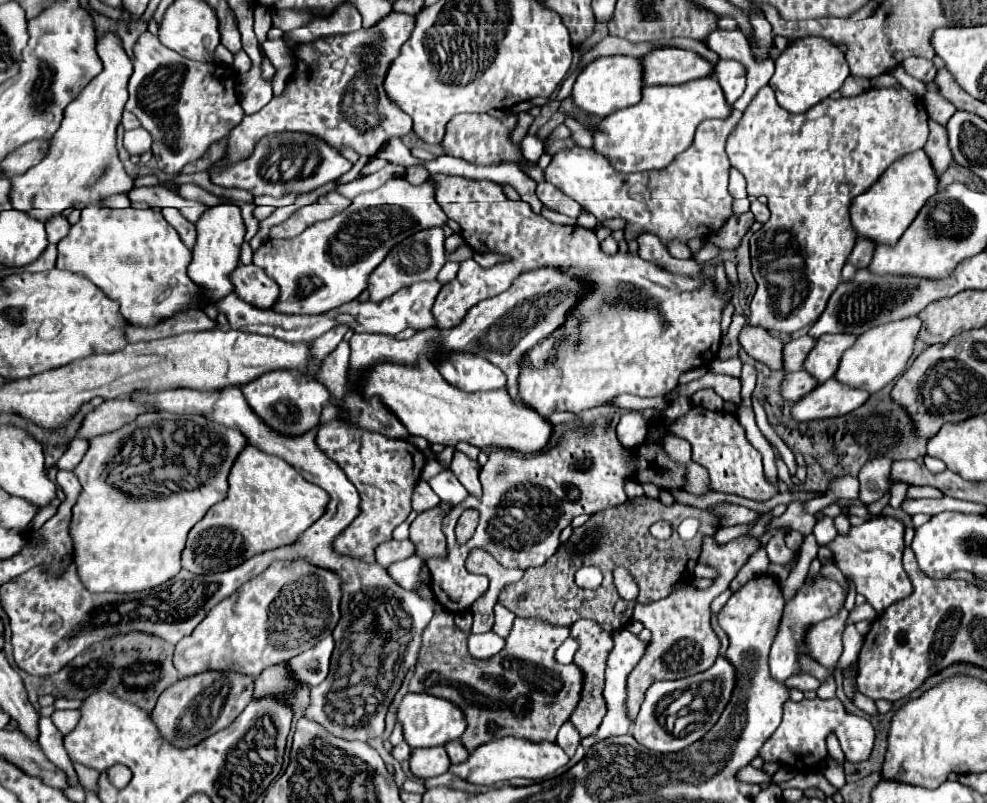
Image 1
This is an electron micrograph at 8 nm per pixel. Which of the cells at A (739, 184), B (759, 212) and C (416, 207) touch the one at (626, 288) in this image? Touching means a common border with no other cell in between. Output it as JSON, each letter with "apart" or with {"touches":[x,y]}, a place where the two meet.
{"A":"apart","B":"apart","C":{"touches":[436,199]}}

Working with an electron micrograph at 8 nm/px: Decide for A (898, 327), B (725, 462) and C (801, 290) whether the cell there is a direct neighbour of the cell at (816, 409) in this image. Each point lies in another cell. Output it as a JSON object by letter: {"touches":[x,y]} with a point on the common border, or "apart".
{"A":{"touches":[850,386]},"B":"apart","C":"apart"}

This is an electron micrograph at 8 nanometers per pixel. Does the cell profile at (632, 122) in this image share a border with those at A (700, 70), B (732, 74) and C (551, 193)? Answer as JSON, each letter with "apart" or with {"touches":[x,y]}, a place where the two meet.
{"A":{"touches":[677,84]},"B":{"touches":[721,90]},"C":"apart"}

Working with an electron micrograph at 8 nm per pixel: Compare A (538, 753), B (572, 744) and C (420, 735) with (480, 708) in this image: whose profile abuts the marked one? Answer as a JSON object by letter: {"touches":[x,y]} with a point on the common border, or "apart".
{"A":{"touches":[514,737]},"B":{"touches":[559,729]},"C":{"touches":[447,700]}}

